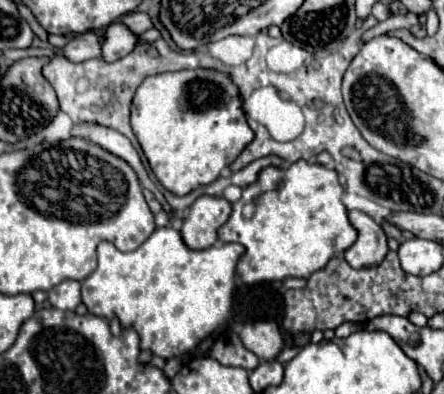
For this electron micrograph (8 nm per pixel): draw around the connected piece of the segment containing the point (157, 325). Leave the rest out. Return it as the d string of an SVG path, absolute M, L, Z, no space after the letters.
M172 226L156 228L152 236L134 252L120 252L110 242L98 244L98 266L82 282L82 302L88 312L106 320L118 318L122 328L134 328L140 336L140 348L150 350L154 356L164 360L190 352L198 342L214 334L226 324L232 306L234 290L234 268L238 256L244 252L240 244L210 246L206 250L190 250L182 242L182 236Z

